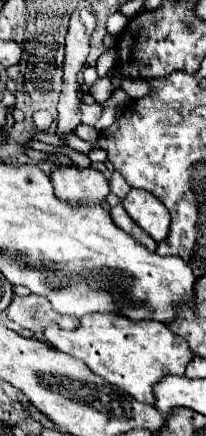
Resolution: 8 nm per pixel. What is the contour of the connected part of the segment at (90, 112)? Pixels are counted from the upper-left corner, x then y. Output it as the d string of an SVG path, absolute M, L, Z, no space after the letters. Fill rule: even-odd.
M82 104L82 122L84 122L84 124L94 126L100 116L102 116L102 106L100 106L100 104L96 104L96 106Z

